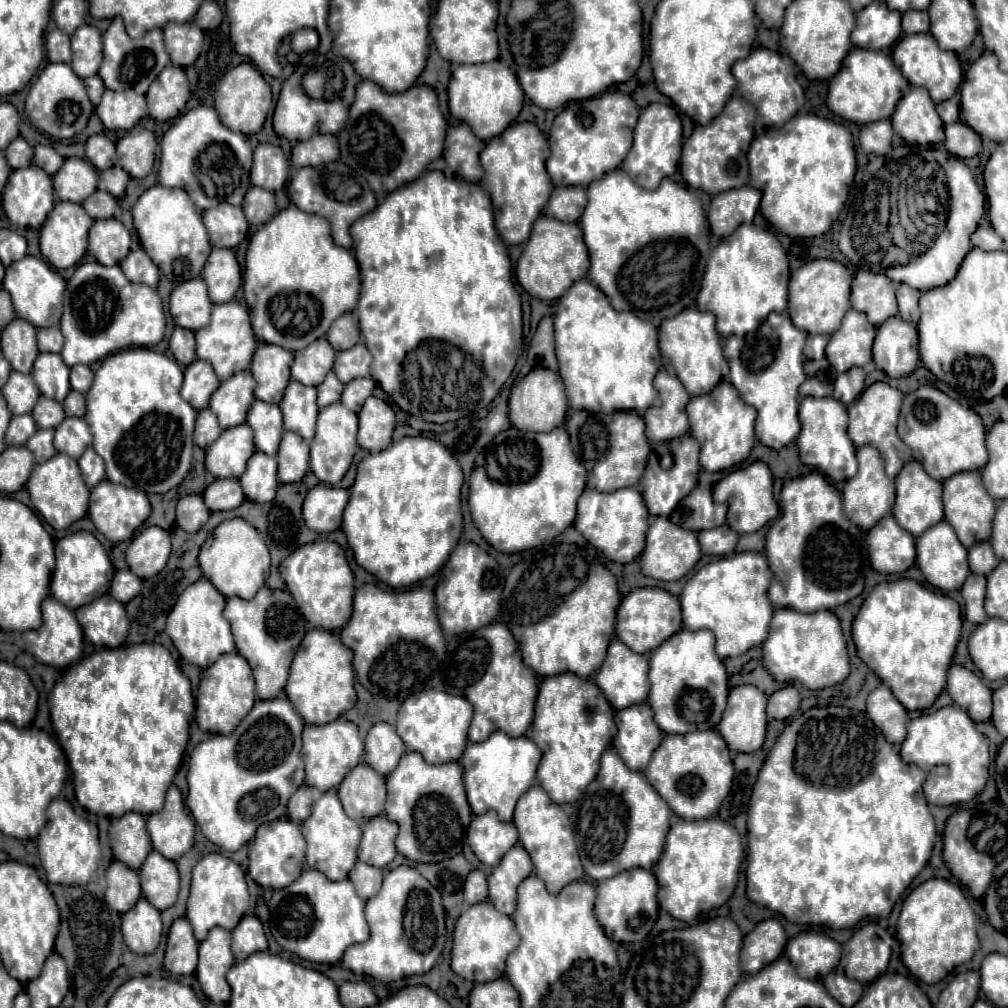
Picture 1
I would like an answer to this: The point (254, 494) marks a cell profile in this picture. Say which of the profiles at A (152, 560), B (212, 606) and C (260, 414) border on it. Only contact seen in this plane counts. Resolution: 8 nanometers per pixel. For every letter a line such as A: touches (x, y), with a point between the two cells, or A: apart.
A: apart
B: apart
C: touches (265, 453)

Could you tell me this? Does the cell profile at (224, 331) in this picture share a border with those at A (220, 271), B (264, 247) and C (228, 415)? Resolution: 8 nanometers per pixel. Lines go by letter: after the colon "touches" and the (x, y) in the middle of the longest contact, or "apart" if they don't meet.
A: touches (224, 302)
B: touches (250, 323)
C: touches (234, 373)

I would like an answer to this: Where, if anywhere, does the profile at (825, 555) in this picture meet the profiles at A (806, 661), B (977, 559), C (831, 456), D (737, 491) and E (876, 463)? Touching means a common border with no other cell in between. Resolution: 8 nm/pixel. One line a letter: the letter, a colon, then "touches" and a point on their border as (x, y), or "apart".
A: touches (803, 612)
B: apart
C: touches (825, 476)
D: touches (777, 514)
E: touches (846, 515)

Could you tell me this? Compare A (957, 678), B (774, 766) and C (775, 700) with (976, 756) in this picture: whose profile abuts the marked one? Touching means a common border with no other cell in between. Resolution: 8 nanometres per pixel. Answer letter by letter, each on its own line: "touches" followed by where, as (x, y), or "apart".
A: touches (965, 711)
B: touches (922, 770)
C: apart

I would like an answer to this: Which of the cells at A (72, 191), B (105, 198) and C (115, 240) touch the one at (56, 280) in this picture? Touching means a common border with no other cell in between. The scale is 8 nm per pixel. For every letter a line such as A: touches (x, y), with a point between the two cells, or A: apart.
A: apart
B: apart
C: apart

